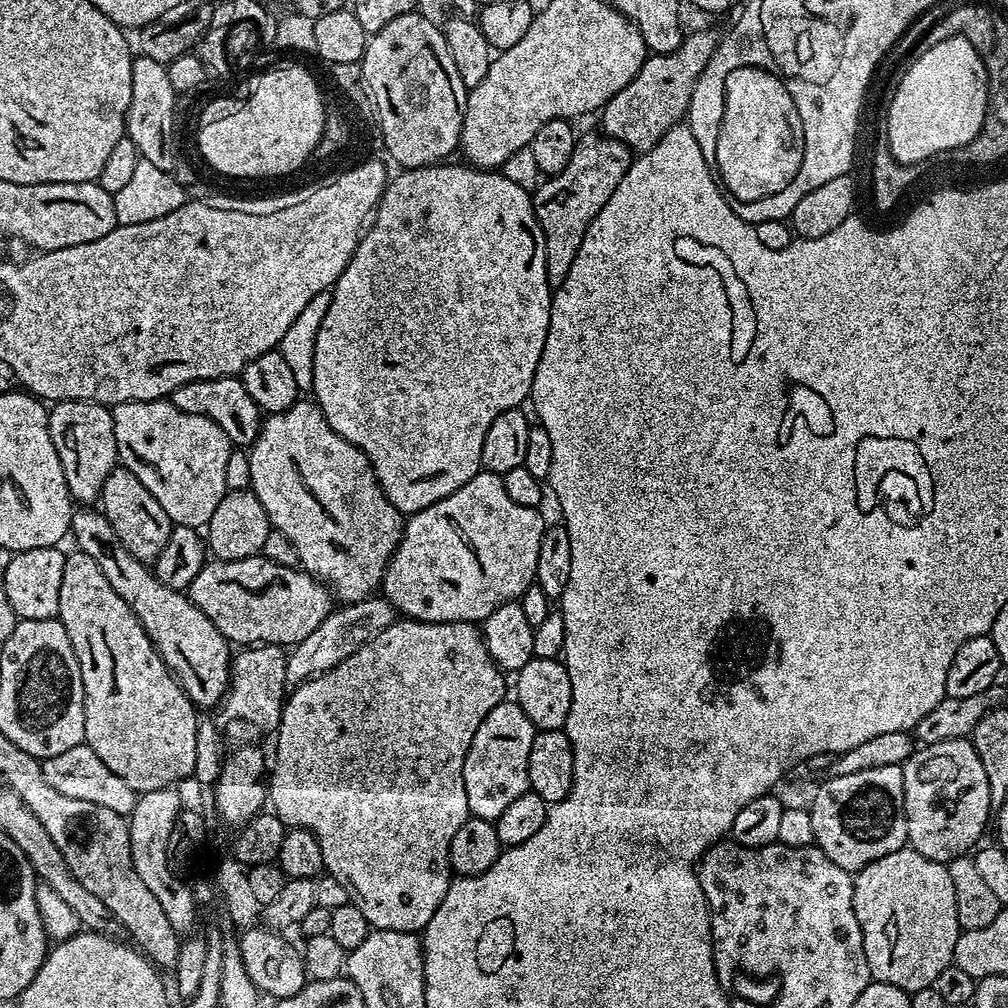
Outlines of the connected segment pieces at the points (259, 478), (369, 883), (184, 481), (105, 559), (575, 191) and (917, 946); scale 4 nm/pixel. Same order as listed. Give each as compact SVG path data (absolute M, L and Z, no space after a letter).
M297 400L286 411L271 413L263 419L258 438L246 452L250 464L250 490L258 498L258 502L262 502L262 510L266 510L269 525L275 531L286 534L286 538L290 538L290 542L293 543L296 551L299 567L315 576L323 584L328 585L337 601L353 604L373 595L383 585L384 572L392 561L392 555L396 552L396 547L400 544L400 538L404 534L405 517L397 512L395 506L390 502L390 498L386 498L386 494L374 474L370 458L366 458L366 454L362 454L362 450L358 450L358 446L346 442L346 438L342 438L342 434L334 431L326 422L325 415L322 414L315 401L303 400Z
M400 618L397 619L395 624L392 624L386 630L382 630L382 634L378 634L378 638L366 642L366 646L362 646L362 650L358 650L353 656L346 658L346 662L334 666L329 672L321 672L313 675L311 678L305 679L303 682L297 683L300 685L296 689L293 687L287 693L287 700L284 701L284 712L281 714L280 728L274 733L274 739L276 739L276 761L273 764L271 761L270 775L266 780L267 803L270 805L271 811L275 812L276 816L288 828L305 828L316 835L318 838L318 846L322 846L324 872L327 875L338 878L338 882L342 882L352 891L350 903L358 906L358 910L362 910L362 915L366 917L366 922L373 929L381 928L382 930L398 930L399 932L415 932L417 934L423 933L424 927L430 922L430 918L434 918L434 910L438 910L442 898L446 898L449 883L454 876L448 863L450 842L454 842L454 834L458 834L458 830L470 818L468 803L466 802L466 786L464 785L466 754L470 750L470 742L474 742L474 734L478 734L478 726L482 726L482 718L486 718L486 714L490 714L490 710L494 710L494 706L498 706L505 700L504 679L506 679L505 673L490 658L490 654L486 650L483 631L475 623L442 622L441 624L421 624L418 620Z
M171 399L131 400L111 405L114 422L114 442L119 463L132 471L134 478L158 498L158 506L166 510L173 525L181 524L187 528L203 529L210 522L218 502L222 502L226 486L226 462L229 461L234 445L228 435L210 418L202 418L202 414L190 414L186 410L178 410Z
M92 506L77 507L72 513L70 536L71 539L76 539L75 547L79 551L90 554L90 558L94 558L98 566L102 566L102 574L106 574L106 582L114 586L118 598L128 603L130 610L146 630L150 642L156 647L156 652L162 658L162 662L171 670L172 677L180 684L180 689L190 698L190 702L200 710L212 707L215 709L223 701L225 692L229 688L234 657L229 640L218 630L218 626L214 626L214 622L210 622L210 618L206 618L206 614L202 614L202 610L194 606L194 602L187 594L157 580L155 571L145 561L134 558L134 554L130 554L130 550L126 550L122 542L118 542L118 534L114 534L114 526L110 526L103 511Z
M588 132L585 136L583 133L577 139L570 162L566 162L566 170L562 170L557 176L547 177L543 181L545 184L537 192L531 193L532 209L538 218L538 226L542 226L542 238L546 238L546 278L553 286L566 282L566 274L570 274L570 266L574 263L574 258L578 258L590 222L598 214L598 210L606 206L610 194L614 194L618 182L622 182L626 170L634 159L631 148L627 148L612 136L596 132Z
M910 846L899 848L894 854L886 854L886 858L878 858L855 873L852 901L862 930L866 962L875 983L898 986L911 994L931 988L934 978L953 964L954 946L962 929L958 922L958 906L954 906L954 882L950 882L947 863L926 858Z

